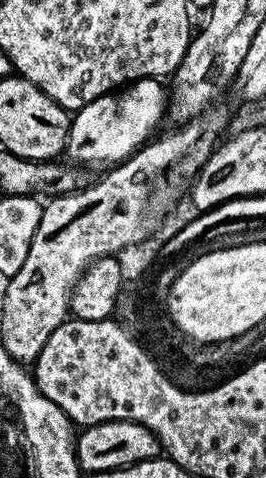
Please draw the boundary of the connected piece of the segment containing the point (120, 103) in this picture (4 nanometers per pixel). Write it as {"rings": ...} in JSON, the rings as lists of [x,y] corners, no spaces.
{"rings":[[[153,77],[132,81],[115,92],[106,93],[100,99],[92,99],[92,103],[88,103],[71,116],[64,150],[65,160],[78,167],[113,167],[151,140],[155,136],[154,128],[161,123],[162,117],[164,121],[167,113],[167,90],[161,80]]]}

